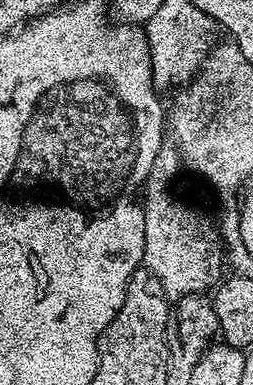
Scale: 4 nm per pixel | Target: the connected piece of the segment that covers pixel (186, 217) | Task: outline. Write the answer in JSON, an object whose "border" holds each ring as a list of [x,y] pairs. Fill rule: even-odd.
{"border":[[[164,145],[153,160],[153,168],[141,191],[141,205],[145,216],[145,252],[143,266],[161,284],[168,299],[178,300],[191,294],[202,295],[218,287],[225,262],[225,242],[218,225],[211,223],[207,214],[202,214],[195,206],[182,202],[171,191],[171,181],[181,171],[181,159],[174,145]]]}

